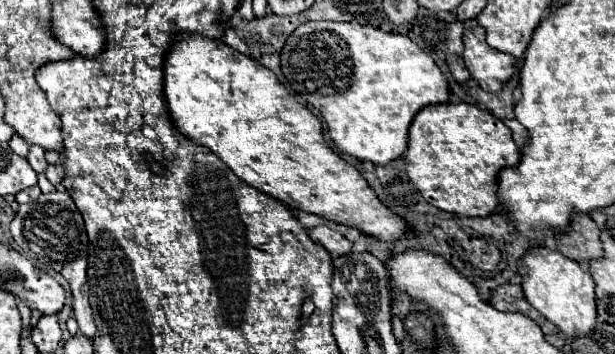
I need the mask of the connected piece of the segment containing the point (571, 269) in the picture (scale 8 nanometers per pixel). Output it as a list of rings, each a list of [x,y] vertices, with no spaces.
[[[532,247],[518,263],[522,289],[528,303],[552,321],[564,335],[584,337],[596,325],[594,279],[576,261],[546,247]]]

